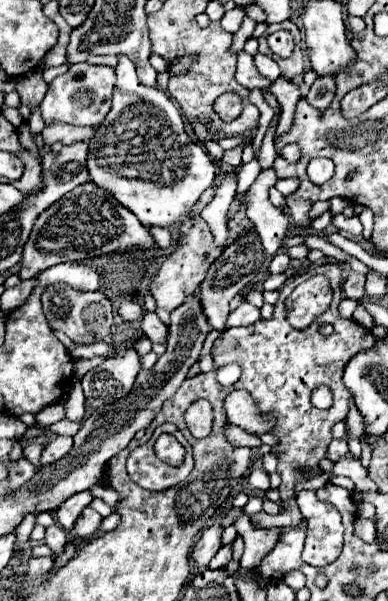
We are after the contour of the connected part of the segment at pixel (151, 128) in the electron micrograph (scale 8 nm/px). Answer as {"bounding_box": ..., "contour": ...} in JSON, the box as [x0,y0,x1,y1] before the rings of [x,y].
{"bounding_box":[88,56,216,228],"contour":[[[118,56],[116,86],[112,98],[112,110],[96,130],[96,136],[88,142],[88,172],[90,180],[106,188],[122,206],[138,216],[146,228],[172,228],[180,224],[198,202],[202,192],[212,186],[216,176],[216,164],[206,150],[192,142],[184,130],[184,120],[172,100],[158,88],[142,86],[136,78],[134,62],[128,56]]]}

